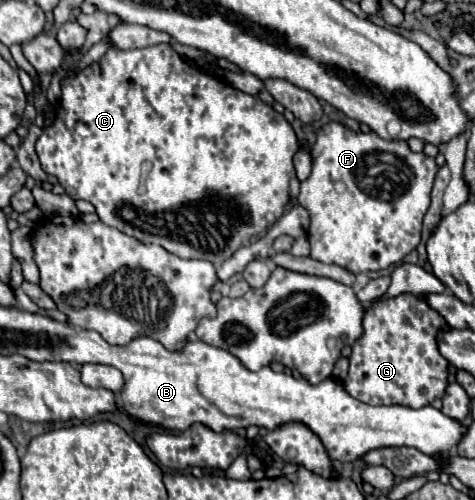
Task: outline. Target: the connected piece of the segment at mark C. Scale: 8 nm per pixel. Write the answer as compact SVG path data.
M156 44L148 48L136 48L136 50L120 50L110 48L102 60L100 60L102 72L94 74L92 68L78 70L74 76L68 76L62 84L62 100L56 108L56 120L44 128L40 140L36 142L36 152L42 162L42 168L48 174L54 174L66 194L74 200L82 198L94 204L96 214L100 220L112 228L118 228L120 232L134 236L142 242L152 242L164 246L168 252L180 256L180 258L198 258L208 260L212 264L222 264L228 260L238 248L244 246L246 238L258 238L266 232L268 222L266 214L272 212L276 218L280 218L290 202L288 194L288 182L294 176L294 164L292 158L298 152L298 140L290 126L290 122L278 114L272 106L264 104L258 96L250 96L234 88L232 84L220 80L218 76L212 76L210 72L198 68L194 62L182 58L170 44Z

